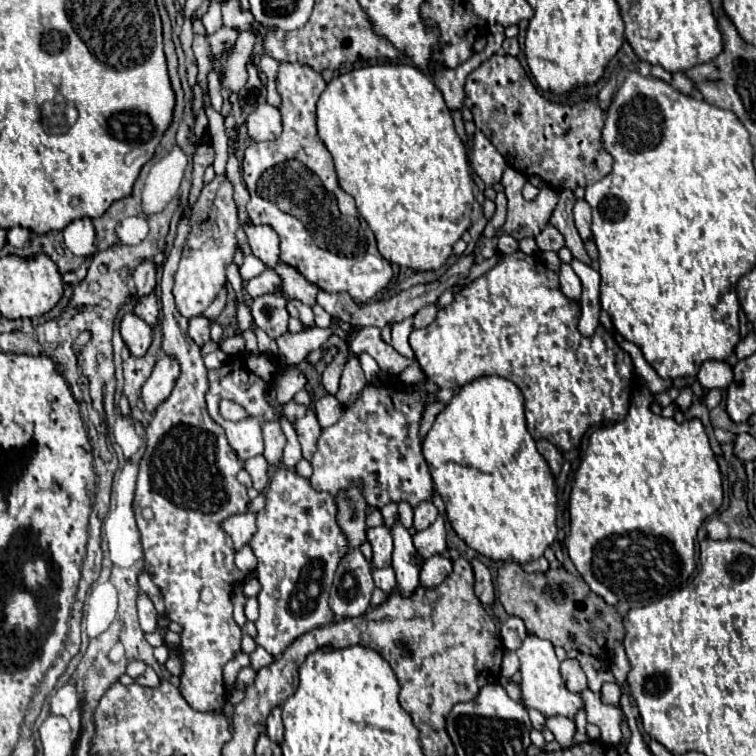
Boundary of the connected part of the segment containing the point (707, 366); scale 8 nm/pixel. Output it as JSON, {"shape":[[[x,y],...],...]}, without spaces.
{"shape":[[[705,361],[697,373],[697,380],[704,389],[727,389],[733,381],[733,368],[724,361]]]}

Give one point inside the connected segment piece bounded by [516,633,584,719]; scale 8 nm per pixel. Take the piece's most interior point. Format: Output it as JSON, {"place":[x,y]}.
{"place":[542,687]}

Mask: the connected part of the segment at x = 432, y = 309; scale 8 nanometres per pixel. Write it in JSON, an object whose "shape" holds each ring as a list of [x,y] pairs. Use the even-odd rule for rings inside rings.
{"shape":[[[426,305],[426,309],[420,309],[416,315],[414,315],[414,327],[416,329],[422,329],[426,325],[430,325],[436,317],[436,305]]]}

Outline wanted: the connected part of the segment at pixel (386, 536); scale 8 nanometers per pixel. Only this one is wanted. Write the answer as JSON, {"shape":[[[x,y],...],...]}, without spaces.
{"shape":[[[370,527],[366,539],[372,545],[372,567],[390,567],[392,565],[392,535],[388,527]]]}

